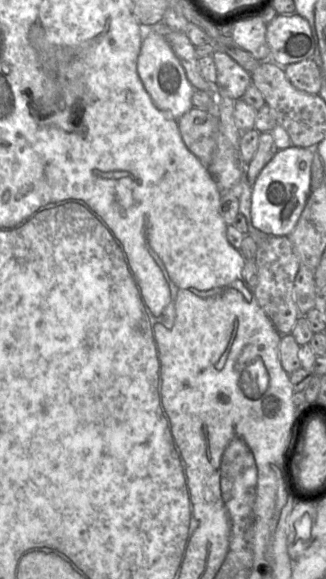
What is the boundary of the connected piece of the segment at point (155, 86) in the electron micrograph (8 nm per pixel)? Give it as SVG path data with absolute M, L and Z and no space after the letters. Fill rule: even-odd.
M144 30L137 57L137 73L153 104L168 116L177 120L193 107L194 88L171 46L160 32Z

